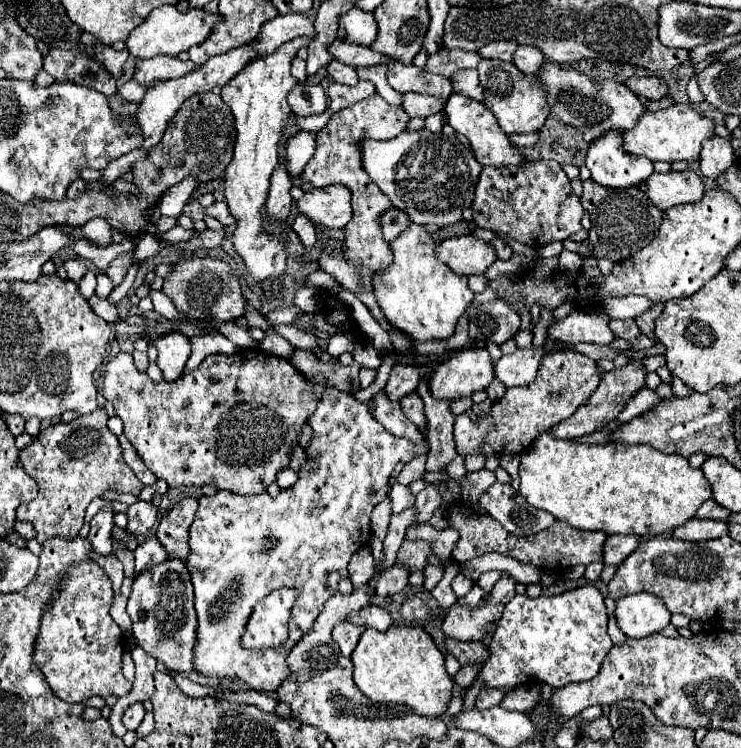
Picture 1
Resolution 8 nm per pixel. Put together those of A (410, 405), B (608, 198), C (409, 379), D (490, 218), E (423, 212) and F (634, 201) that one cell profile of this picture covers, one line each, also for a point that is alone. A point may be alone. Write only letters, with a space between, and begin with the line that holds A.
A
B F
C
D
E

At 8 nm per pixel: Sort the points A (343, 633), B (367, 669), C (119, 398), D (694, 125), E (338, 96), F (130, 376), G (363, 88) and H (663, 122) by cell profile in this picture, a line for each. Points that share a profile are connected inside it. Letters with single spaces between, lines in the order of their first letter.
A
B
C F
D H
E G

